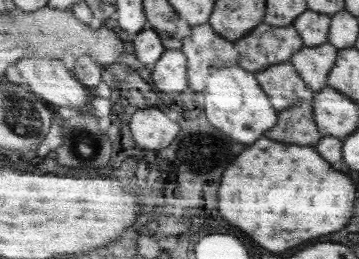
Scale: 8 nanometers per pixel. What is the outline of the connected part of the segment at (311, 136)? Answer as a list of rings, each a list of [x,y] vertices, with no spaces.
[[[298,102],[297,106],[283,110],[280,117],[282,119],[278,119],[278,127],[274,127],[274,131],[268,131],[266,137],[296,145],[314,145],[322,139],[314,123],[315,113],[312,113],[310,103]]]

